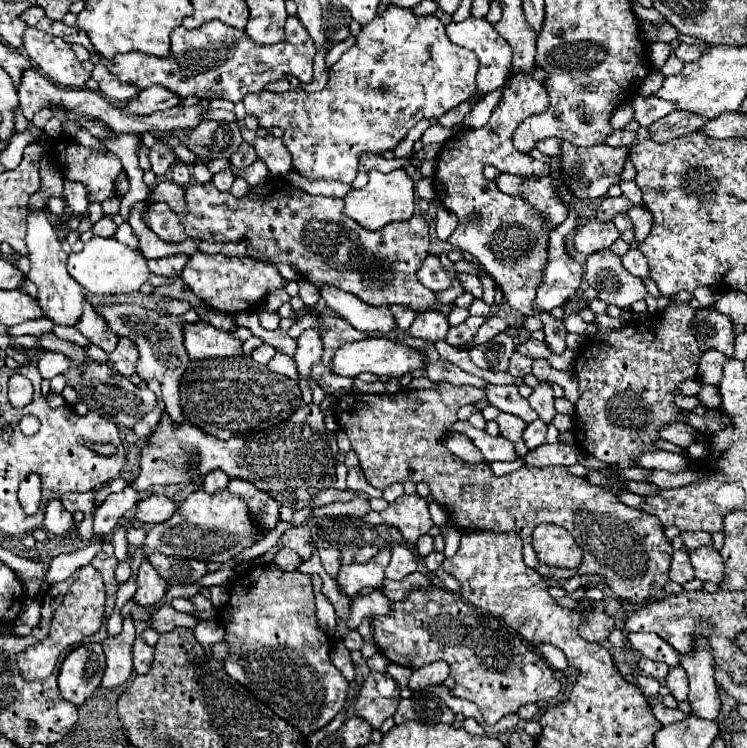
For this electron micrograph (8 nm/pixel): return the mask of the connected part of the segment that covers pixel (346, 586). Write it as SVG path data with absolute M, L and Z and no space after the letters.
M381 548L377 556L373 556L373 560L369 560L367 564L347 564L341 566L339 574L337 574L337 584L339 588L349 596L357 596L357 592L365 586L371 588L381 588L381 582L385 578L385 566L389 564L389 556L391 556L391 548Z

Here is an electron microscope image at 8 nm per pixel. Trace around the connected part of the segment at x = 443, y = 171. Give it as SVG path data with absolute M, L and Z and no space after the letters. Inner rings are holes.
M511 76L509 84L503 88L501 100L495 106L487 126L477 130L463 128L443 144L437 172L435 172L435 188L441 204L459 218L459 226L455 228L449 242L463 252L473 254L481 262L481 266L501 286L505 300L511 308L515 308L523 316L541 318L545 322L545 342L549 350L553 354L561 354L565 352L565 334L567 334L563 320L551 318L549 312L543 312L543 314L533 312L535 292L541 284L541 272L547 264L549 230L545 228L545 222L541 220L541 216L537 216L533 206L529 206L525 200L505 196L495 186L495 182L483 176L485 164L493 164L497 170L503 170L507 174L517 174L517 176L549 174L547 164L533 160L529 154L517 152L511 142L515 128L527 116L545 112L547 106L549 106L547 92L539 80L531 76ZM465 210L471 210L467 214L477 214L477 220L475 222L465 220Z

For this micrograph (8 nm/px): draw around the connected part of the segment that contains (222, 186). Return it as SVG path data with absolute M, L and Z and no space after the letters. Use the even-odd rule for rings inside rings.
M221 170L219 174L215 174L215 176L213 176L213 184L215 184L221 192L227 192L227 190L231 188L233 180L235 180L235 176L233 176L233 172L231 172L231 170Z

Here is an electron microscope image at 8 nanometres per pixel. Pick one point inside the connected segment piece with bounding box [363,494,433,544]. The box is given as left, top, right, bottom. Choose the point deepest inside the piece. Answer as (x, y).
(409, 513)

